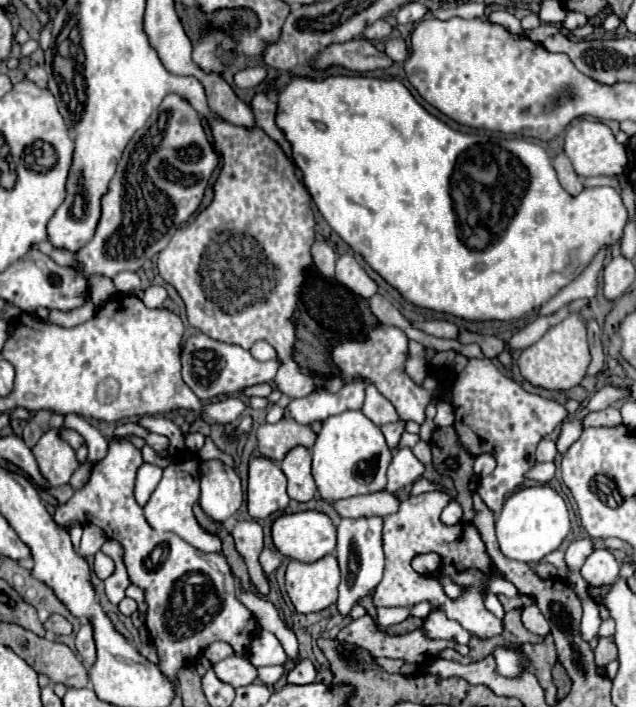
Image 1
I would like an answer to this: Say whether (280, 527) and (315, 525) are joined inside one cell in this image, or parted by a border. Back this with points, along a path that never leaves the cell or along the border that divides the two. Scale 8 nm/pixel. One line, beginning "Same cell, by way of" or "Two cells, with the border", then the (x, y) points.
Same cell, by way of (314, 526)

